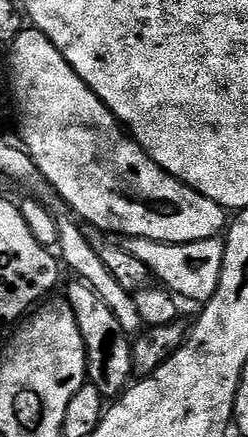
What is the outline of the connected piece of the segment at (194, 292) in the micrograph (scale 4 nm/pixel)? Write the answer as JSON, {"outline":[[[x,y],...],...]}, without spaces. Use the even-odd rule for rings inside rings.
{"outline":[[[140,237],[126,238],[125,248],[129,255],[141,259],[149,267],[152,278],[160,286],[166,287],[176,298],[188,297],[191,301],[206,303],[221,279],[221,263],[225,259],[225,244],[219,237],[201,239],[197,243],[161,243]]]}

